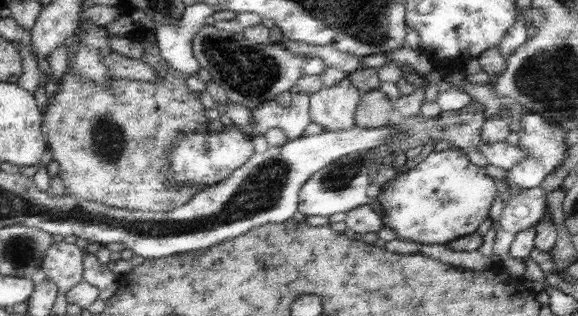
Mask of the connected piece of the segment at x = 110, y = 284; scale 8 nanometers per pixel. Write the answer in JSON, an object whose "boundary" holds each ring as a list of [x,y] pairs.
{"boundary":[[[83,254],[84,281],[99,290],[99,298],[108,300],[119,287],[119,276],[114,274],[107,265],[98,261],[97,254]]]}

